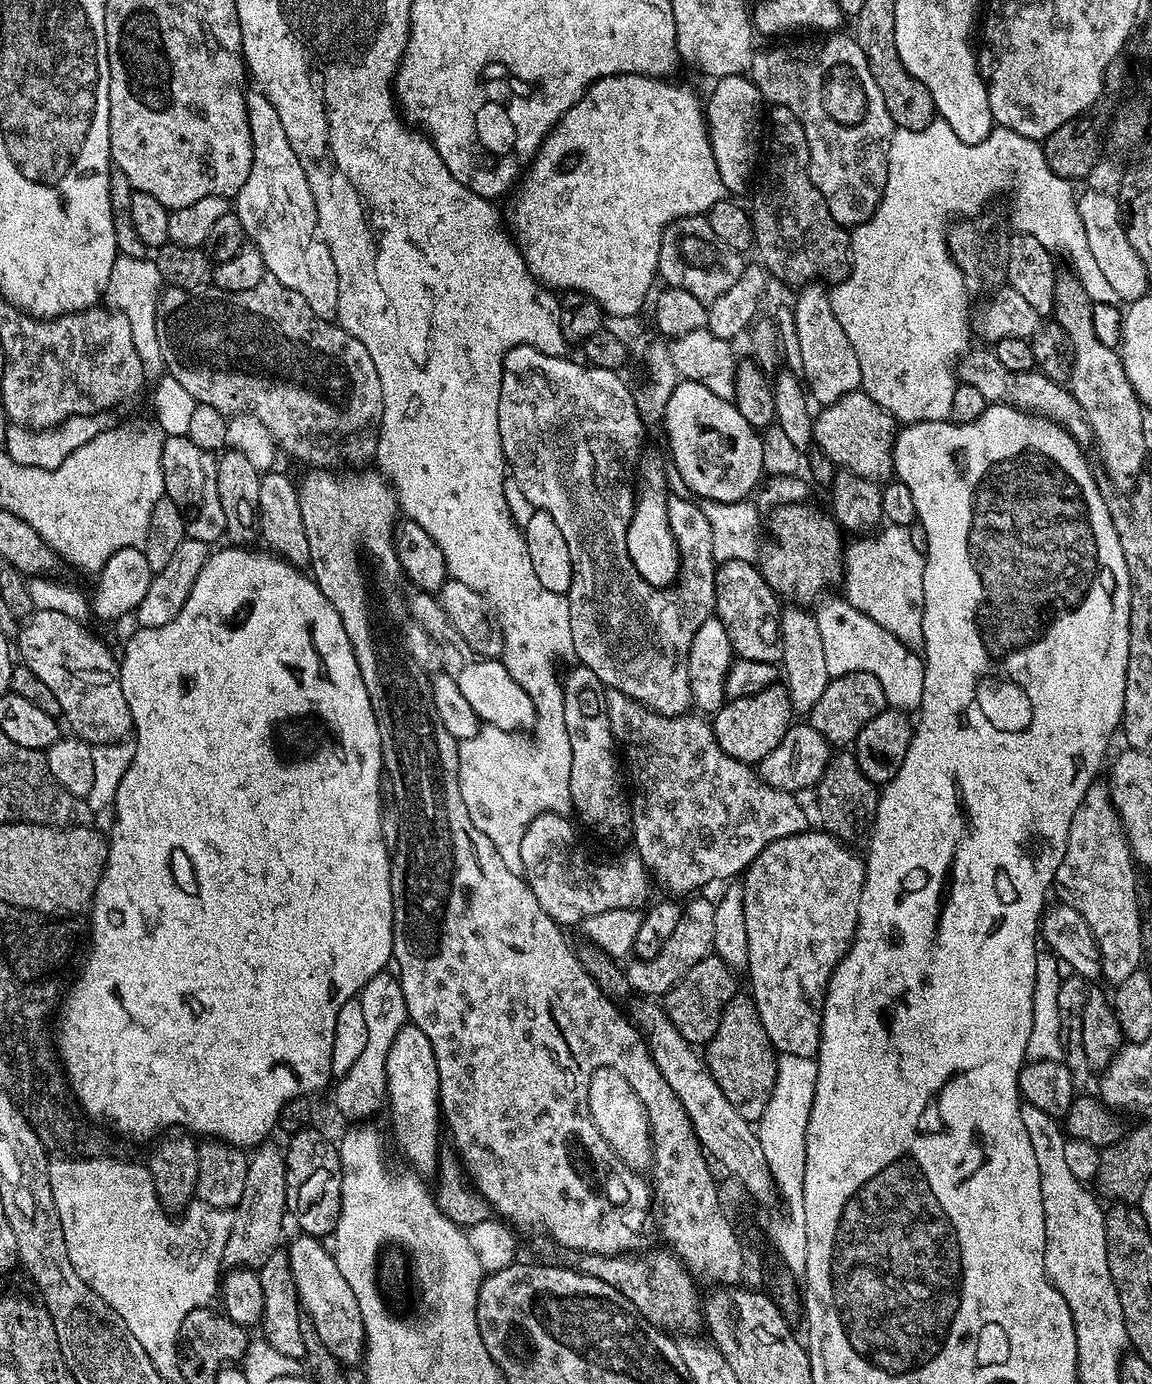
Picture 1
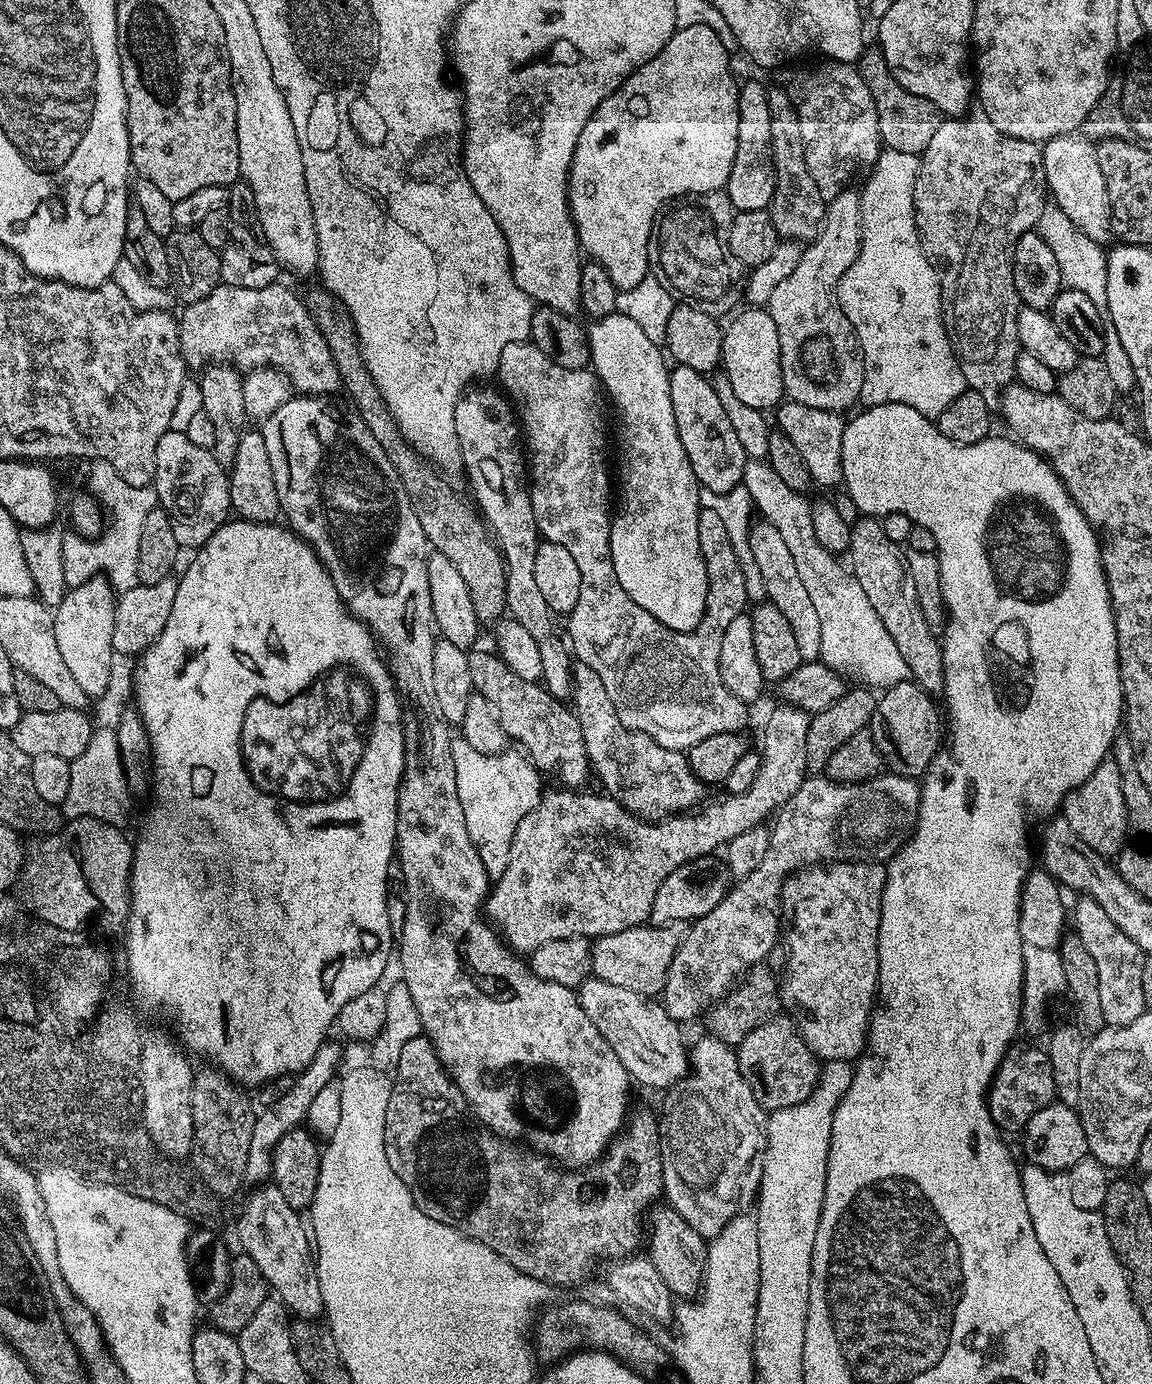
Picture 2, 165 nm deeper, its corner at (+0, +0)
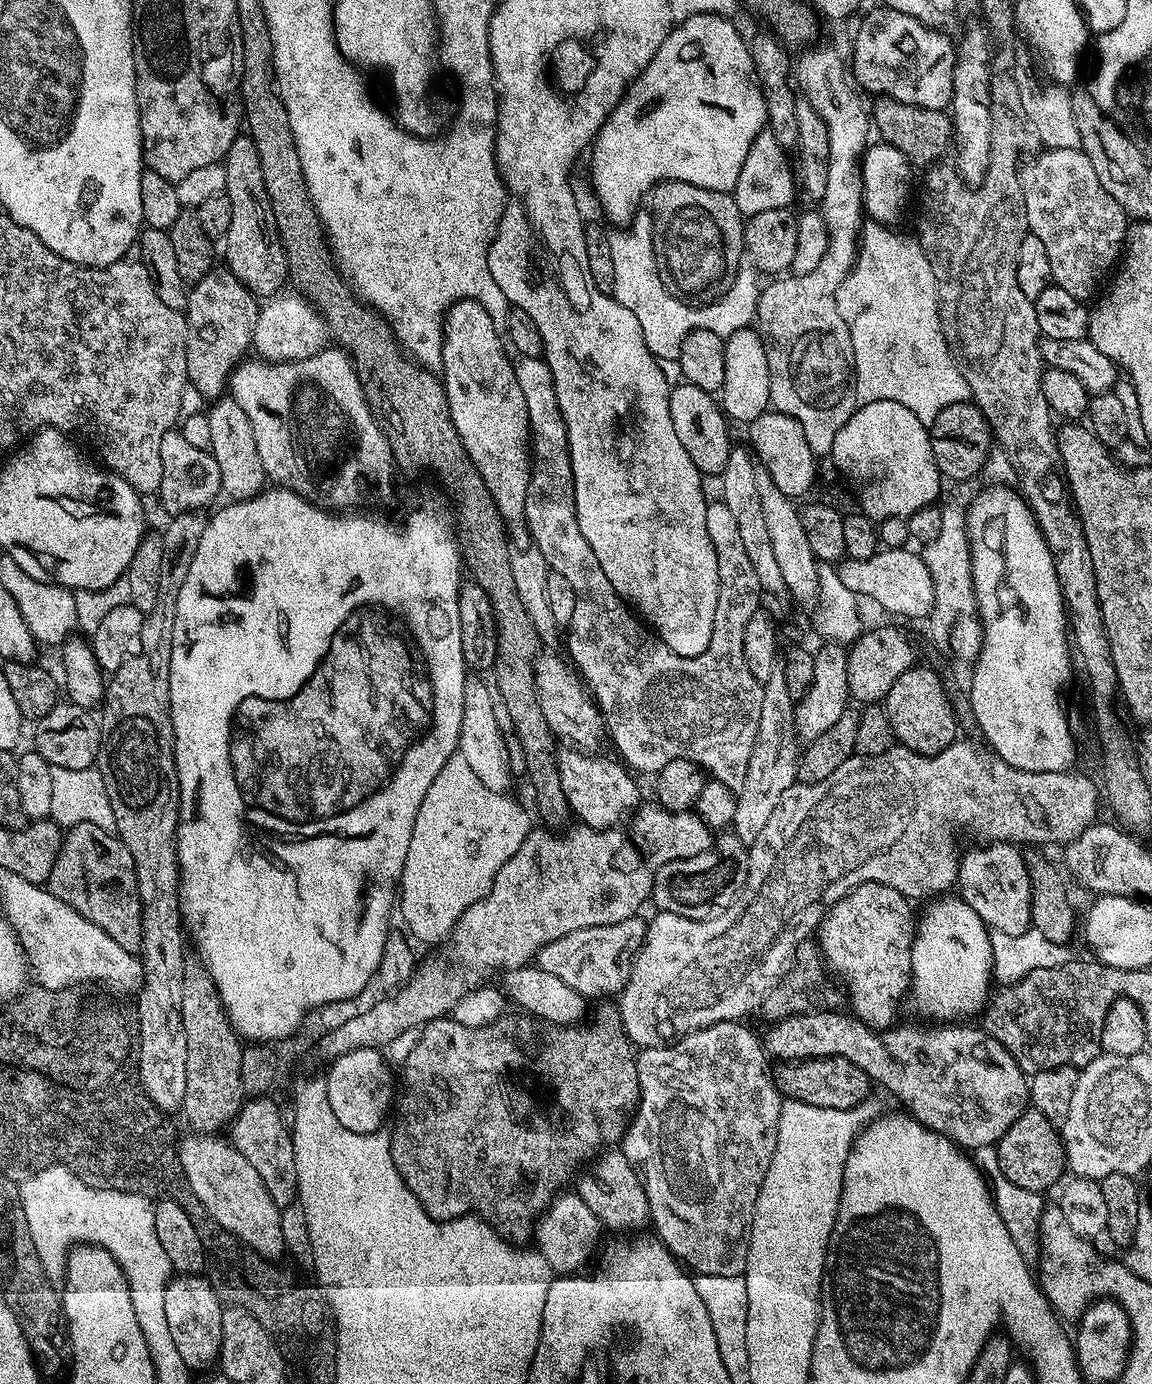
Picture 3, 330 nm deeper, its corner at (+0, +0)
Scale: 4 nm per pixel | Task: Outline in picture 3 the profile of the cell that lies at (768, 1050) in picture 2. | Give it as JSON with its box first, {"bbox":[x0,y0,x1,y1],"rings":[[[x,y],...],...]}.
{"bbox":[774,1056,870,1110],"rings":[[[823,1056],[813,1060],[784,1062],[775,1069],[774,1079],[781,1097],[801,1100],[810,1106],[822,1106],[830,1110],[850,1110],[869,1099],[870,1081],[867,1074],[854,1062],[837,1056]]]}

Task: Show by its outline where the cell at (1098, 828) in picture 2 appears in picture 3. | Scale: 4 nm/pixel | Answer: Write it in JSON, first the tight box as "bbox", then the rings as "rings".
{"bbox":[618,738,1102,1049],"rings":[[[964,738],[957,739],[955,744],[946,746],[933,756],[923,756],[917,752],[912,752],[908,748],[894,746],[877,756],[861,756],[854,754],[830,778],[822,778],[822,782],[813,784],[801,784],[799,782],[790,785],[786,794],[778,798],[778,806],[774,806],[774,814],[770,814],[766,821],[766,830],[758,834],[758,838],[748,848],[748,877],[744,883],[744,888],[736,898],[736,903],[731,904],[723,912],[715,913],[707,920],[691,920],[678,914],[657,911],[656,917],[646,924],[644,943],[640,946],[640,951],[636,953],[632,967],[628,973],[628,983],[624,989],[618,993],[618,1011],[620,1013],[620,1027],[624,1029],[624,1035],[632,1041],[637,1049],[662,1048],[665,1044],[673,1043],[682,1036],[690,1032],[696,1032],[700,1028],[705,1028],[711,1024],[717,1024],[723,1020],[735,1020],[737,1022],[745,1019],[747,1012],[755,1013],[764,1001],[764,996],[770,994],[770,990],[776,985],[778,971],[776,968],[783,969],[785,965],[795,956],[798,946],[809,939],[808,936],[819,929],[824,921],[824,916],[840,899],[851,892],[852,889],[866,882],[878,882],[886,886],[892,886],[903,896],[908,897],[909,901],[917,902],[923,896],[931,897],[933,894],[944,894],[948,887],[956,884],[956,873],[948,872],[948,859],[952,855],[955,857],[956,844],[952,841],[952,835],[959,828],[965,828],[968,832],[973,832],[980,842],[1007,842],[1017,846],[1024,844],[1060,844],[1067,845],[1082,830],[1086,830],[1097,819],[1096,811],[1102,808],[1102,792],[1088,776],[1083,776],[1077,770],[1065,770],[1063,772],[1031,772],[1021,768],[1012,768],[999,756],[983,747],[975,748],[972,744],[967,744]]]}

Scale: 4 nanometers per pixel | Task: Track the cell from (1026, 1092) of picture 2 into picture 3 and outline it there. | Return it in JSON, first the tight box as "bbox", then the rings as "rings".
{"bbox":[762,1010,1030,1150],"rings":[[[821,1010],[775,1021],[769,1027],[772,1029],[763,1034],[762,1043],[765,1053],[776,1062],[813,1060],[823,1056],[846,1058],[861,1068],[873,1085],[881,1084],[890,1095],[897,1096],[919,1124],[925,1124],[930,1130],[941,1132],[944,1136],[951,1136],[963,1149],[988,1150],[999,1144],[1002,1134],[1006,1134],[1006,1130],[1018,1122],[1030,1104],[1030,1080],[1027,1075],[1024,1077],[1025,1069],[1020,1061],[1010,1050],[1006,1050],[1006,1046],[1002,1046],[1002,1042],[989,1036],[980,1026],[928,1026],[928,1029],[924,1029],[923,1023],[899,1024],[877,1030],[866,1026],[847,1011]]]}

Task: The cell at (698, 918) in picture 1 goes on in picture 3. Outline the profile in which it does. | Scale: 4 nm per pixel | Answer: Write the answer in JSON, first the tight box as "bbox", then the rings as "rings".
{"bbox":[534,918,646,998],"rings":[[[640,918],[614,922],[610,926],[590,926],[582,930],[574,930],[546,946],[534,957],[535,967],[546,970],[546,974],[554,974],[574,990],[578,990],[586,998],[592,998],[599,992],[618,994],[628,983],[628,973],[633,959],[644,943],[646,931],[645,921]]]}

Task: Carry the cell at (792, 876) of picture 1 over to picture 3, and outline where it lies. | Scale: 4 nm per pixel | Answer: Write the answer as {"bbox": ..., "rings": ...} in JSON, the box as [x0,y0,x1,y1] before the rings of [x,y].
{"bbox":[818,882,918,1030],"rings":[[[866,882],[847,892],[826,913],[818,929],[820,955],[827,971],[842,988],[844,983],[847,1003],[852,1003],[851,1015],[877,1030],[893,1027],[900,999],[910,992],[912,943],[918,931],[918,920],[915,915],[912,917],[911,907],[908,897],[892,886]]]}

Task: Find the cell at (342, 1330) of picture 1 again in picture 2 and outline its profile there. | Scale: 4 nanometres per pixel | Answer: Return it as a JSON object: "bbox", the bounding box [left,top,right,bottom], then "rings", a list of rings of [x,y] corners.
{"bbox":[236,1182,324,1320],"rings":[[[268,1182],[263,1186],[251,1189],[248,1201],[240,1208],[240,1221],[236,1224],[236,1232],[240,1235],[243,1255],[254,1258],[254,1266],[262,1270],[269,1289],[278,1297],[281,1304],[288,1309],[293,1317],[301,1320],[316,1320],[324,1311],[324,1299],[316,1273],[314,1259],[314,1244],[310,1239],[309,1229],[300,1221],[301,1213],[286,1198],[282,1198],[282,1190],[276,1188],[275,1183]]]}

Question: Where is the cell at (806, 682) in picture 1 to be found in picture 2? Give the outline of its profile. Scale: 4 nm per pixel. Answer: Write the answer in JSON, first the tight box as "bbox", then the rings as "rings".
{"bbox":[748,520,821,661],"rings":[[[758,520],[752,525],[748,541],[751,553],[754,554],[755,565],[758,566],[759,574],[762,576],[765,597],[785,615],[786,622],[790,622],[790,630],[794,630],[794,639],[798,641],[801,661],[820,660],[821,621],[807,589],[804,589],[802,578],[799,577],[794,558],[791,557],[782,534],[768,521]]]}

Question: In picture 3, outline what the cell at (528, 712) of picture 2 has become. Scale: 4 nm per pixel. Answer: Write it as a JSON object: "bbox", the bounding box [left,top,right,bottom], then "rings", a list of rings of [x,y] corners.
{"bbox":[557,749,641,829],"rings":[[[561,749],[557,753],[559,778],[569,811],[581,823],[596,829],[615,828],[628,811],[629,815],[641,807],[640,788],[636,785],[637,777],[619,759],[608,760],[599,756],[579,749]]]}

